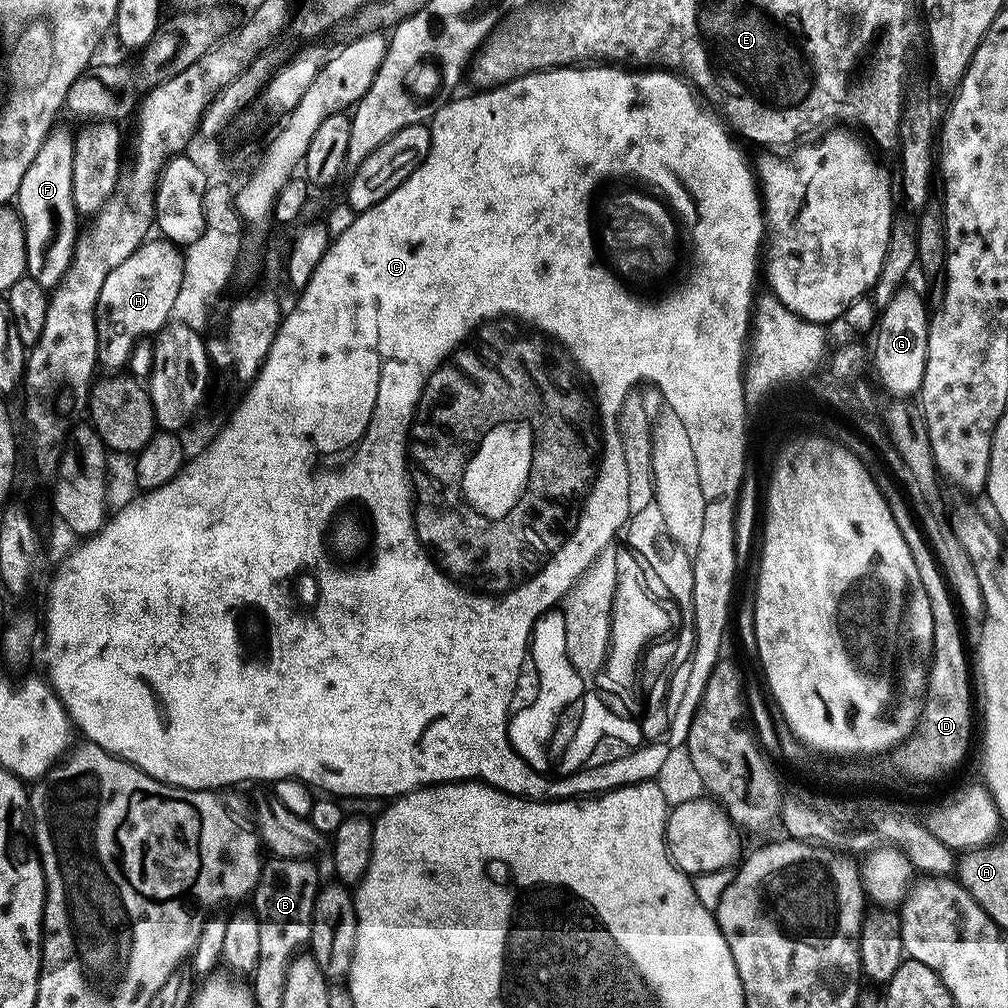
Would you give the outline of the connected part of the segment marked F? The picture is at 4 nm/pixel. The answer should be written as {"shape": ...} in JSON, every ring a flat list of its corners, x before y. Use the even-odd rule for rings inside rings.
{"shape":[[62,124,53,127,35,155,16,195,16,208,24,222,27,275,46,289,55,288,72,261,80,230,79,213,73,202,73,156,75,135]]}

